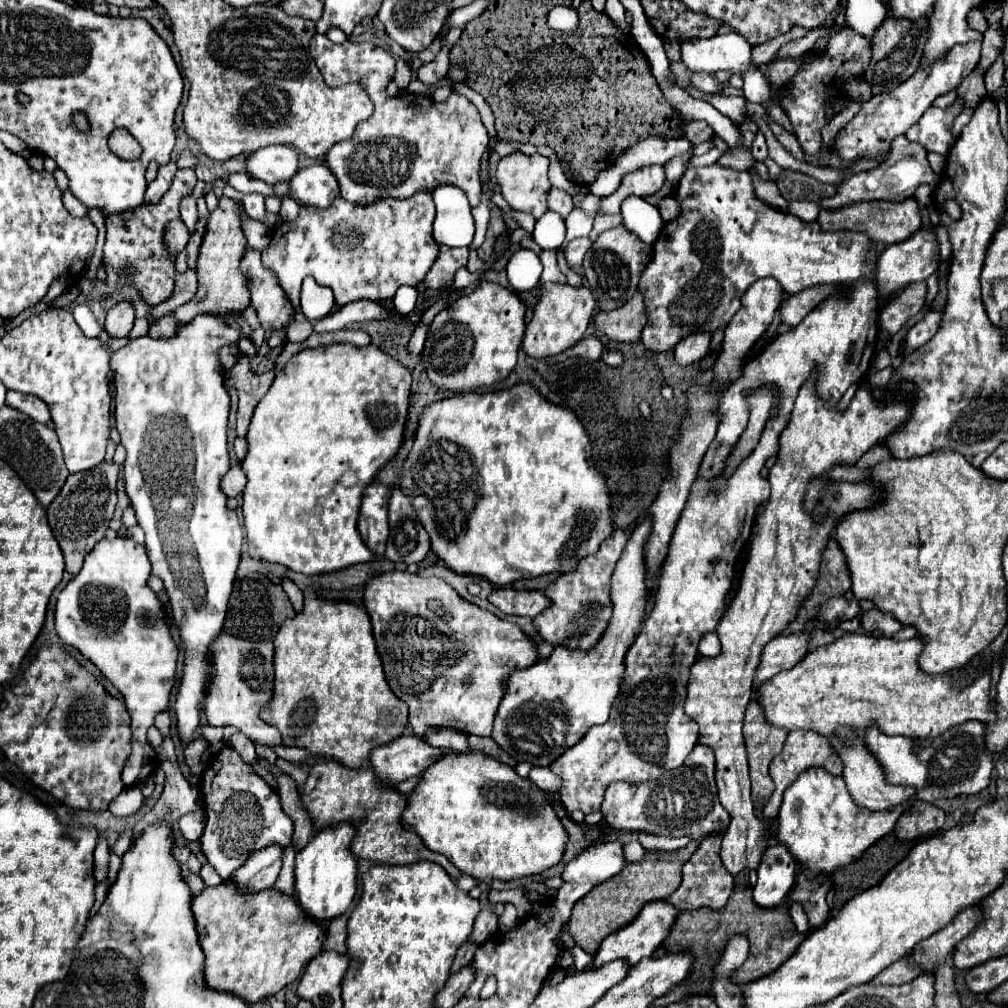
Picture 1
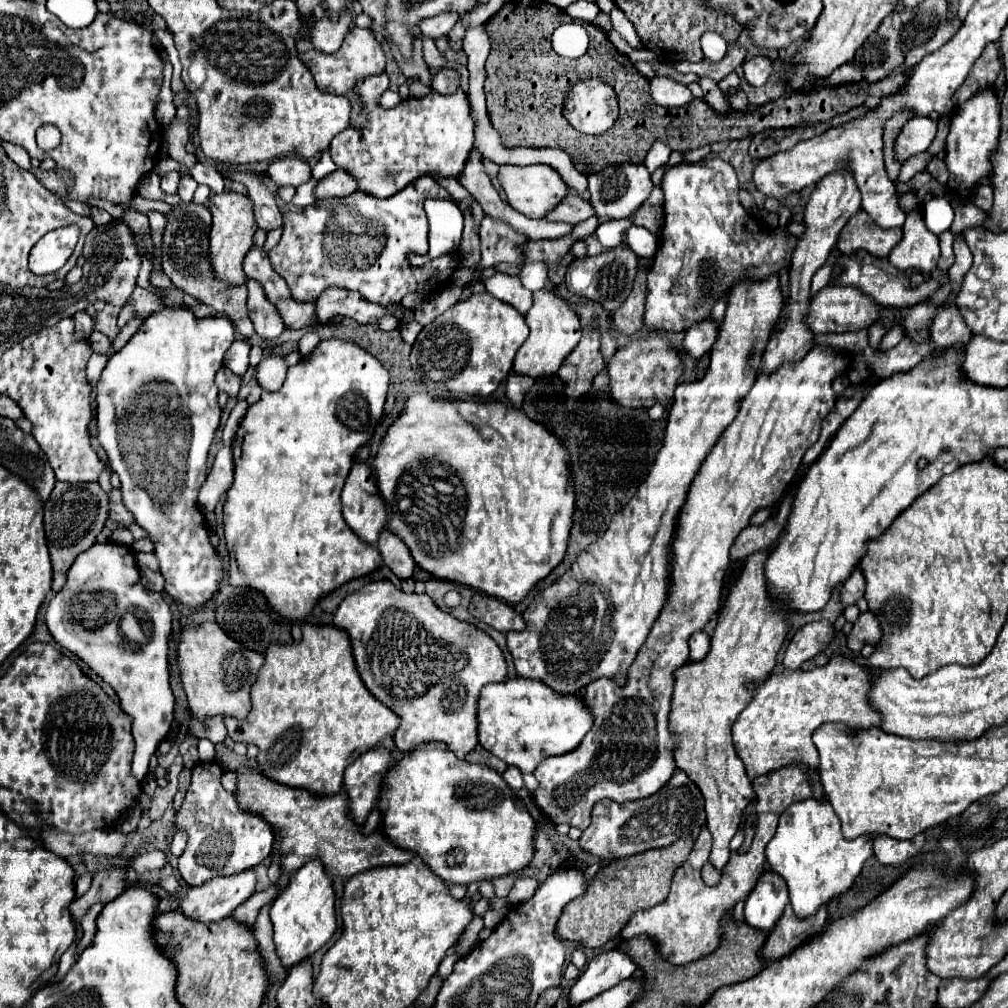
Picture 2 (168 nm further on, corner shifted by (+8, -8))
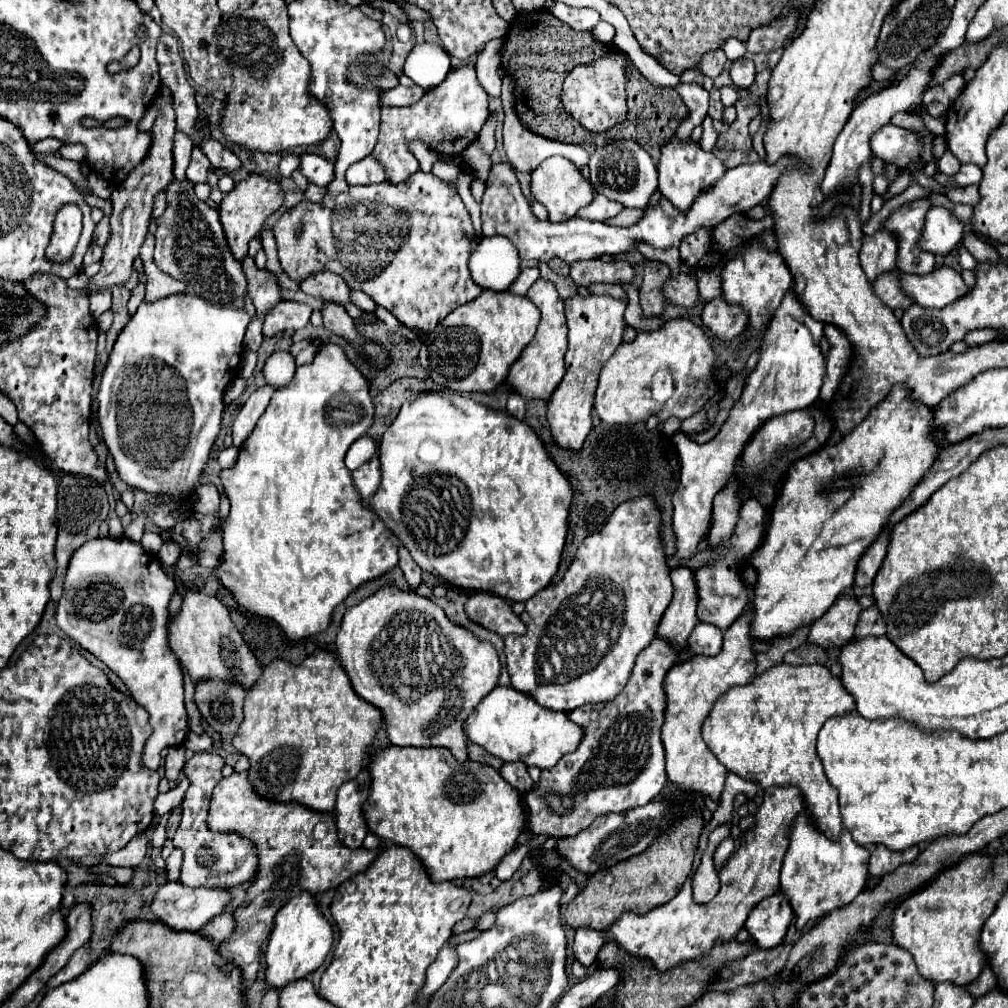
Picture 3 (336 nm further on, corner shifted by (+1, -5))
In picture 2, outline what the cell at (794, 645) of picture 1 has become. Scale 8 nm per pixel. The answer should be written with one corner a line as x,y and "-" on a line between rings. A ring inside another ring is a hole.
822,619
816,623
804,625
790,639
782,665
786,669
798,669
804,661
818,655
832,639
834,639
834,627
830,621

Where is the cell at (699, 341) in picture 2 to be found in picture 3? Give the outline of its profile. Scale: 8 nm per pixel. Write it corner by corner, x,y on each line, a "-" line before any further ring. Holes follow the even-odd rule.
723,298
705,302
703,326
721,342
737,338
747,326
747,314
741,306
729,306

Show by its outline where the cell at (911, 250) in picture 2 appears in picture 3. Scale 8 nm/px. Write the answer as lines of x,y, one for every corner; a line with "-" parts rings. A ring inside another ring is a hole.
931,206
925,218
925,226
919,238
919,248
931,254
949,254
963,236
963,224
941,206

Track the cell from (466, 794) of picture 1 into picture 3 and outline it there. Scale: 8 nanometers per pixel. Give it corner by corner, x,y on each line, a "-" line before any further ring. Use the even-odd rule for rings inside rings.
389,746
375,750
369,764
373,776
371,794
365,808
367,826
379,838
411,848
427,868
433,882
477,878
497,868
497,864
515,848
525,826
521,794
509,786
501,774
481,762
457,762
445,748
401,748

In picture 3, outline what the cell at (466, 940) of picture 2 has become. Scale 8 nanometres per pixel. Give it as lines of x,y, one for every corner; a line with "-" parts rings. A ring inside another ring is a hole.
447,942
447,944
439,950
437,960
429,966
429,970
427,970
427,982
425,982
423,990
417,994
421,1006
427,1004
427,998
441,988
441,984
445,982
445,978
449,978
453,966
457,966
457,944

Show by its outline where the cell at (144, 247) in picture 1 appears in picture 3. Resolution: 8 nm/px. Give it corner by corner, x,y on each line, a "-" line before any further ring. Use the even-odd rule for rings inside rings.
177,132
175,134
175,144
173,144
173,176
175,180
185,180
185,170
189,166
189,158
191,158
191,148
193,148
193,142

